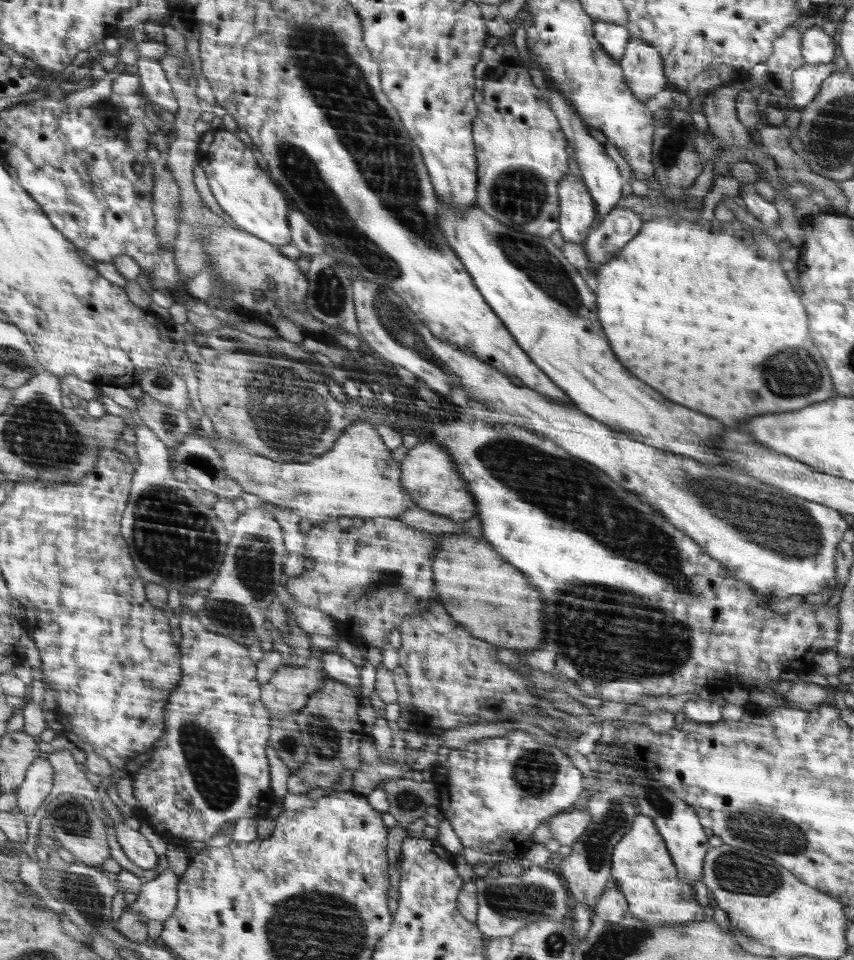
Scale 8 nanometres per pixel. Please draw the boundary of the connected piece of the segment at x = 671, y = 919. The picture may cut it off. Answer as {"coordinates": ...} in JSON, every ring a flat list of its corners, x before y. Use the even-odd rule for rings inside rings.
{"coordinates":[[637,814,630,830,616,843,611,858,611,882,616,881,629,906,629,914,650,926,679,926,704,920,704,909,696,901,694,885,677,876,677,868,654,821]]}

